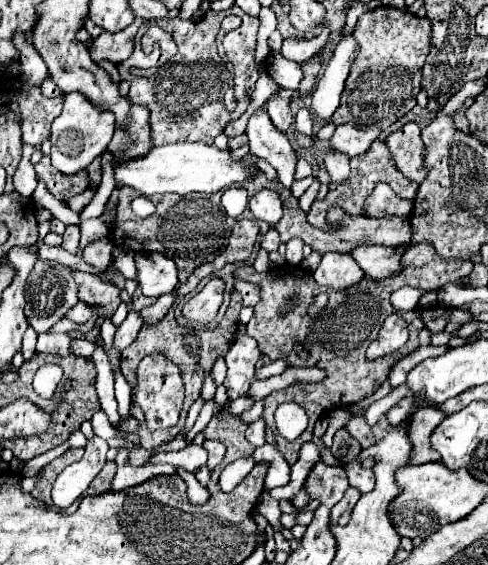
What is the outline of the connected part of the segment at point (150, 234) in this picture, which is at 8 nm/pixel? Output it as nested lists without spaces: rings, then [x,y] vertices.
[[[124,189],[120,193],[120,203],[118,203],[118,221],[114,225],[112,237],[114,243],[122,249],[134,249],[138,251],[160,251],[166,257],[170,257],[176,267],[178,267],[178,279],[180,283],[188,281],[188,275],[202,263],[212,261],[228,243],[230,237],[230,225],[228,225],[228,217],[224,215],[224,209],[220,205],[220,193],[214,195],[162,195],[156,197],[156,207],[158,211],[148,217],[148,219],[140,219],[130,211],[130,201],[134,199],[134,191],[132,189]]]

